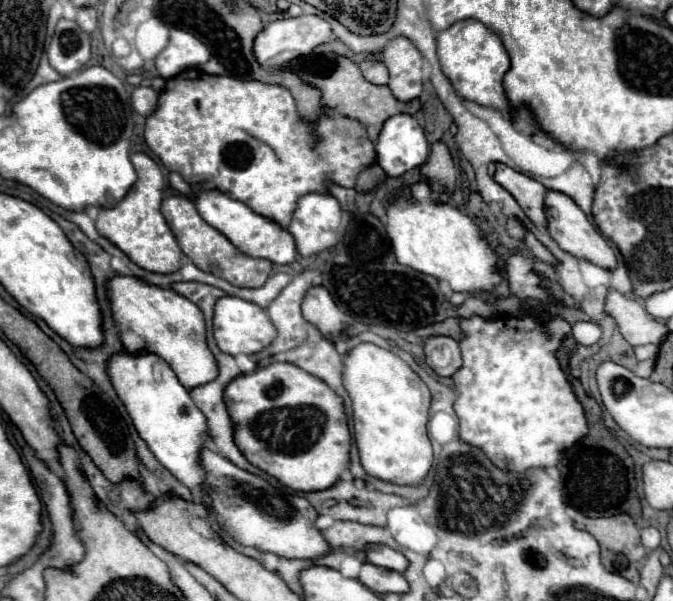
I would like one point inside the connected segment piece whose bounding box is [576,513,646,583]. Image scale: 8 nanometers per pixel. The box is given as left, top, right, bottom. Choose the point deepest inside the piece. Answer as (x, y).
(619, 539)

